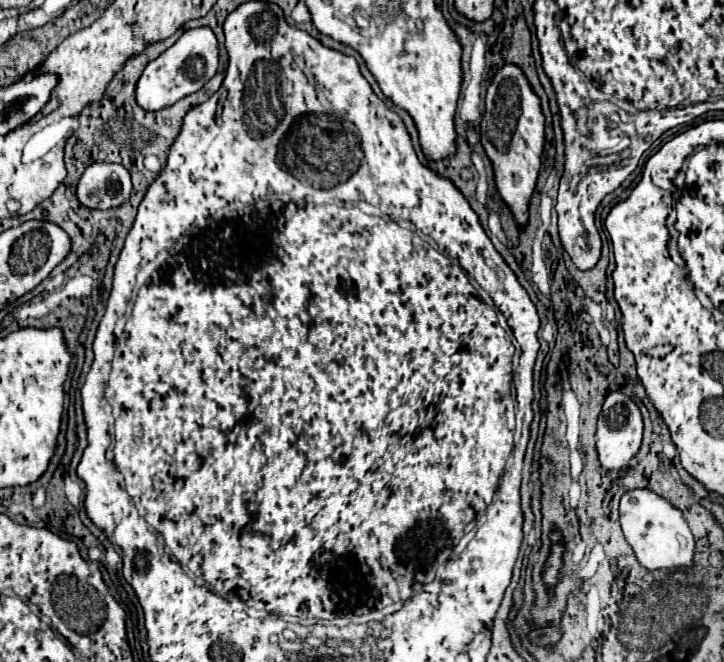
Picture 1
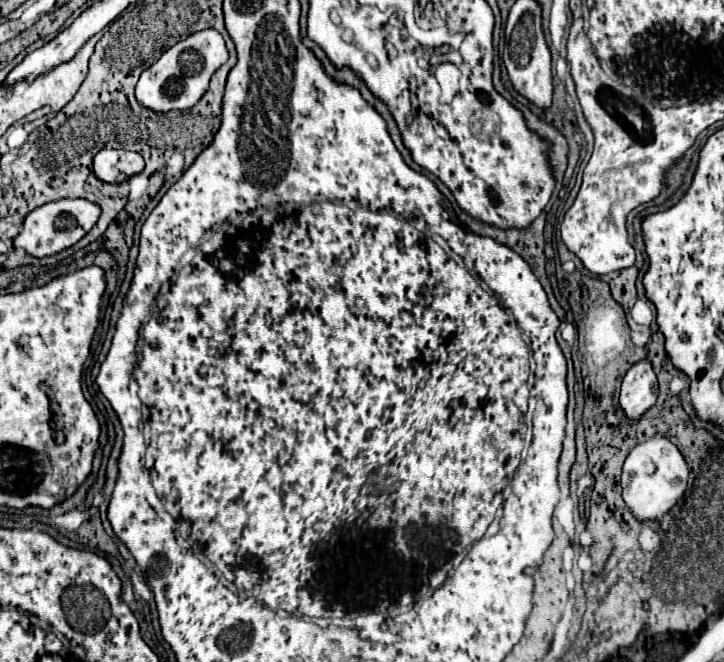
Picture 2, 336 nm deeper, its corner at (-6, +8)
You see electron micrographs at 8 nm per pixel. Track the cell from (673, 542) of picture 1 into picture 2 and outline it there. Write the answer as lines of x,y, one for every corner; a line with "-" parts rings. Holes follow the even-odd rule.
652,437
644,443
638,443
626,457
622,467
622,497
634,517
640,521
658,519
664,511
668,511
680,495
684,495
688,483
688,465
680,453
680,449
666,437

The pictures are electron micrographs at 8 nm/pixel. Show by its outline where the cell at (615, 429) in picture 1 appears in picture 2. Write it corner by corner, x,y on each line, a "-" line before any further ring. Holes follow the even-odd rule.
648,359
636,361
622,379
620,405
630,419
642,417
658,397
658,379

